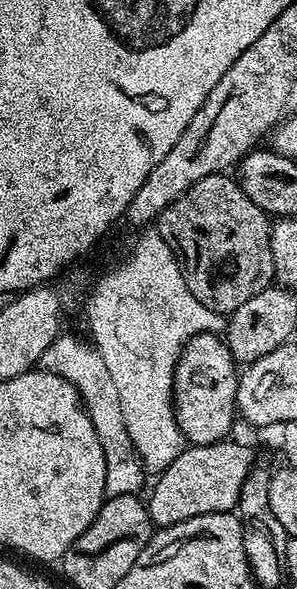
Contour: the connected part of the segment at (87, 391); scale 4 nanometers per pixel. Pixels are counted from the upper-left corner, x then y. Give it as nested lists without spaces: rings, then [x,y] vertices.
[[[67,333],[60,334],[57,339],[42,353],[39,366],[43,372],[58,374],[71,382],[81,395],[81,402],[94,423],[99,442],[102,443],[103,454],[106,455],[106,495],[117,497],[122,494],[139,494],[146,480],[146,474],[136,456],[129,433],[126,431],[122,411],[126,408],[118,395],[117,384],[100,350],[91,342],[84,342]]]

